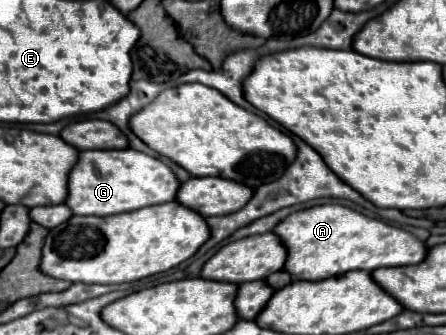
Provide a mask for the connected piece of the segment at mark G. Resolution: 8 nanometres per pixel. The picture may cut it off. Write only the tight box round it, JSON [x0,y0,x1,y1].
[66,150,180,216]

